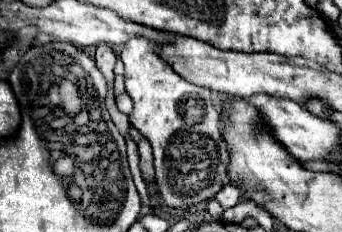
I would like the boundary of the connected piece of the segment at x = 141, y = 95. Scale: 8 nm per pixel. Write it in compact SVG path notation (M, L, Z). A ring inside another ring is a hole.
M133 36L121 50L125 66L125 92L133 100L129 124L149 140L155 156L155 188L169 208L191 208L211 200L227 184L229 148L223 138L221 114L213 104L213 92L181 80L165 64L149 40Z

